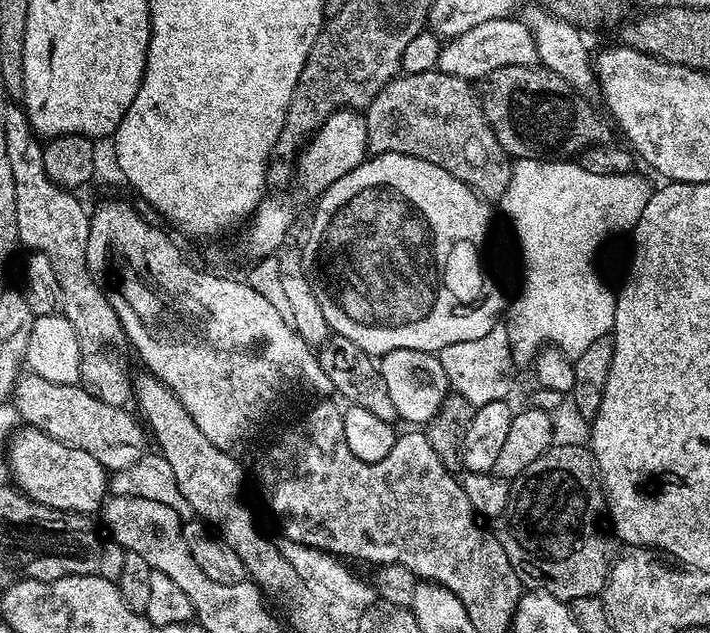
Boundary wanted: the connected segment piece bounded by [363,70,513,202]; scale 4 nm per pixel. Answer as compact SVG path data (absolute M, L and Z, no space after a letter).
M439 70L431 72L409 72L397 75L370 102L363 113L368 131L368 151L372 154L397 152L414 158L422 158L434 166L449 172L464 184L479 192L489 202L499 201L508 189L513 161L505 152L494 130L488 125L484 110L480 107L477 89L457 76Z

